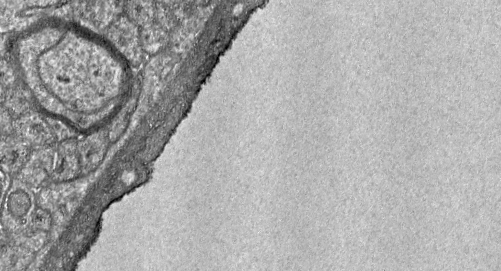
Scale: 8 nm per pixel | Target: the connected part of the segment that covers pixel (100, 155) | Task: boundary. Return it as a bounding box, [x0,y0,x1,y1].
[78,122,112,175]

